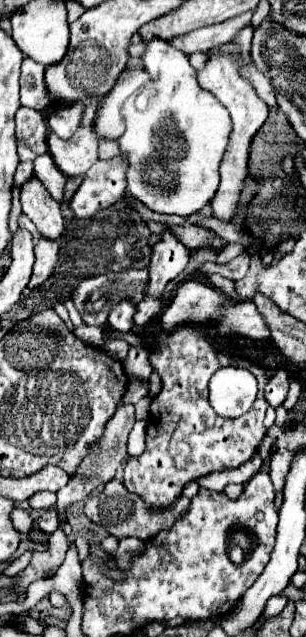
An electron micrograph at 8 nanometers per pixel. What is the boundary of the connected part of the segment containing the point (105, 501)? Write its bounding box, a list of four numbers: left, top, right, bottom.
[84,479,190,541]

